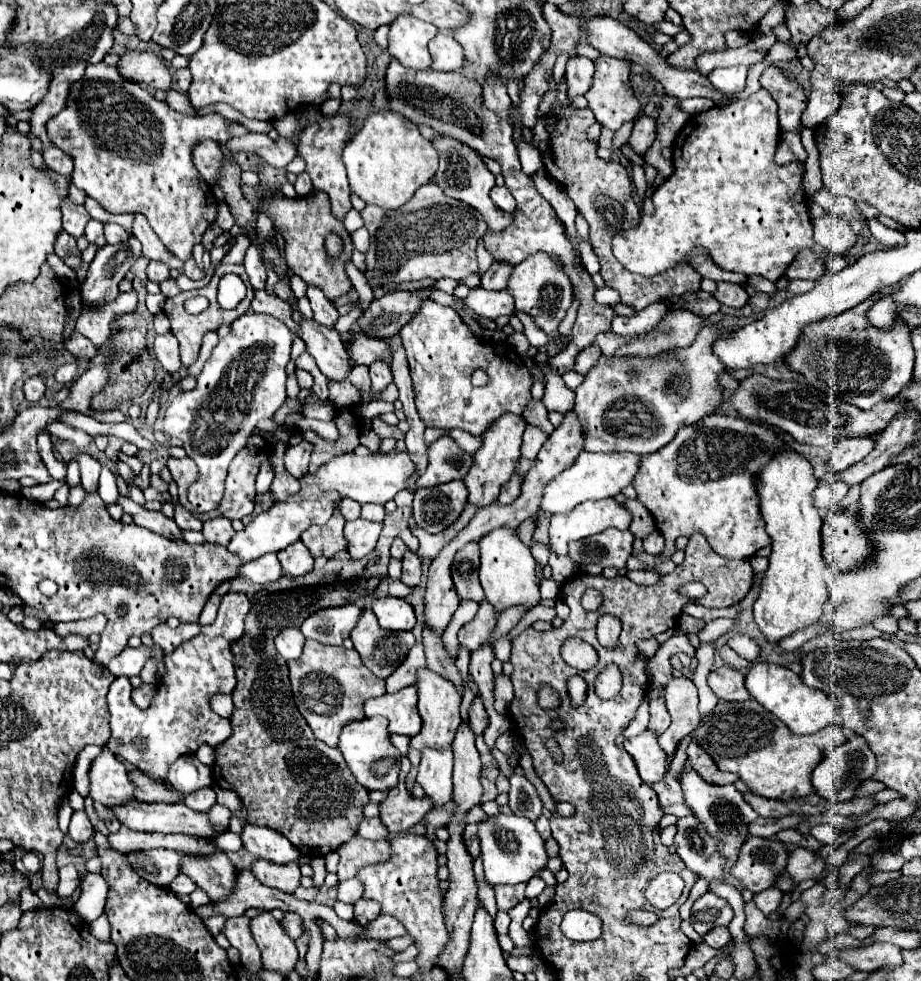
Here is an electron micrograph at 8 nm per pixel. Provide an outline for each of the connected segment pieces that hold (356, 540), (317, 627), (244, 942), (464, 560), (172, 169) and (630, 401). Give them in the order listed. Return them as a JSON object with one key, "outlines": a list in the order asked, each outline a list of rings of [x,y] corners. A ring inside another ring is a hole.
{"outlines":[[[[355,519],[355,521],[347,521],[345,525],[345,539],[349,541],[347,551],[351,553],[353,559],[365,557],[377,543],[379,533],[381,533],[383,525],[375,523],[375,521],[367,521],[367,519]]],[[[343,605],[341,609],[321,609],[321,613],[313,613],[313,617],[309,617],[305,625],[301,625],[301,633],[305,639],[313,639],[323,645],[341,645],[357,625],[359,615],[361,609],[357,605]]],[[[227,919],[225,929],[223,929],[225,937],[229,939],[231,947],[239,949],[241,953],[241,963],[243,965],[261,965],[261,957],[259,957],[259,949],[249,933],[249,919]]],[[[467,543],[453,559],[451,577],[453,577],[453,583],[455,583],[457,595],[461,599],[473,599],[473,601],[481,603],[483,589],[479,585],[477,569],[479,569],[479,549],[477,549],[477,543]]],[[[101,61],[87,65],[85,77],[71,85],[65,107],[47,123],[47,135],[53,145],[73,157],[75,171],[71,183],[75,187],[93,197],[109,213],[143,213],[163,245],[175,253],[175,257],[187,261],[191,259],[193,245],[203,239],[203,233],[217,219],[217,199],[213,197],[207,181],[197,171],[191,153],[195,145],[205,139],[226,143],[229,140],[230,122],[217,113],[205,117],[181,115],[165,101],[155,99],[147,89],[139,87],[139,83],[125,79],[115,65]]],[[[705,327],[699,331],[695,343],[687,349],[681,351],[681,357],[685,357],[689,361],[689,365],[685,365],[685,369],[681,369],[681,365],[673,365],[673,361],[661,361],[661,365],[649,365],[649,359],[605,359],[601,357],[597,367],[593,367],[587,375],[585,381],[575,389],[575,415],[583,425],[583,451],[631,451],[631,453],[655,453],[659,451],[663,445],[667,445],[679,427],[685,425],[693,425],[695,421],[699,421],[705,415],[711,415],[717,405],[721,403],[721,387],[717,385],[717,377],[721,371],[721,361],[717,361],[717,357],[713,357],[713,353],[709,353],[709,343],[713,339],[717,339],[719,329],[717,327]],[[633,367],[637,369],[637,373],[641,373],[641,377],[637,377],[637,381],[625,381],[625,369]]]]}

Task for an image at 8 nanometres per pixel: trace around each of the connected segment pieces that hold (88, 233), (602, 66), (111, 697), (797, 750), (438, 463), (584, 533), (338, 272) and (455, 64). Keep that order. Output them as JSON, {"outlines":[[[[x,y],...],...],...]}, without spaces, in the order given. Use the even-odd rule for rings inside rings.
{"outlines":[[[[91,219],[87,223],[87,229],[85,229],[85,237],[89,239],[89,243],[97,243],[97,245],[105,245],[105,237],[103,237],[103,223],[101,221],[95,221]]],[[[599,57],[595,61],[593,85],[585,93],[585,97],[589,101],[589,109],[593,111],[595,119],[611,131],[621,129],[621,125],[627,121],[635,121],[639,117],[639,113],[643,111],[641,103],[637,101],[637,97],[629,85],[629,63],[621,61],[621,59],[613,59],[613,57]]],[[[229,591],[221,603],[223,607],[219,607],[213,625],[203,627],[197,637],[183,641],[173,653],[164,658],[166,675],[161,678],[159,691],[151,707],[139,709],[131,701],[133,687],[127,677],[117,677],[111,683],[107,695],[111,739],[105,747],[143,773],[149,773],[149,777],[157,777],[157,781],[165,781],[169,765],[179,755],[195,753],[201,743],[217,747],[231,735],[229,719],[221,719],[209,709],[209,697],[215,693],[231,693],[235,689],[235,669],[229,645],[241,637],[243,619],[249,613],[251,603],[245,593],[233,591]]],[[[749,699],[743,703],[719,701],[715,713],[695,729],[695,741],[717,761],[721,771],[739,773],[753,793],[787,801],[813,793],[811,775],[821,763],[823,751],[843,745],[847,737],[839,723],[831,723],[813,735],[795,735],[773,713],[763,709],[755,699]]],[[[439,437],[429,447],[445,447],[445,449],[435,449],[429,453],[429,465],[425,473],[419,475],[417,487],[433,487],[453,479],[463,479],[469,467],[473,465],[473,457],[463,453],[449,437]],[[449,447],[457,447],[457,449],[449,449]]],[[[615,499],[583,501],[571,513],[557,513],[549,523],[551,549],[557,555],[567,555],[571,541],[581,541],[607,527],[627,529],[631,515]]],[[[317,191],[315,195],[305,199],[263,199],[261,209],[273,219],[275,227],[283,233],[287,265],[295,275],[299,275],[307,285],[321,287],[331,301],[339,295],[345,295],[352,288],[349,277],[345,275],[343,263],[351,259],[353,243],[349,233],[343,229],[343,223],[333,217],[329,197],[325,197],[325,193]],[[329,233],[335,233],[343,239],[343,249],[335,257],[329,257],[325,249],[325,239]]],[[[439,31],[437,37],[433,37],[429,43],[429,53],[433,59],[431,69],[435,71],[455,71],[463,65],[463,49],[451,33]]]]}

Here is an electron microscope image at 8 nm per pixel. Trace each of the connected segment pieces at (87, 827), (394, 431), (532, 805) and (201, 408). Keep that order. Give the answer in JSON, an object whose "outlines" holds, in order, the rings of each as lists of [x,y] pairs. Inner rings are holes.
{"outlines":[[[[75,811],[69,825],[69,837],[77,843],[85,843],[93,837],[93,825],[85,811]]],[[[373,417],[371,419],[371,429],[381,437],[381,439],[387,439],[387,437],[393,437],[393,439],[403,439],[403,433],[397,429],[397,427],[391,427],[387,425],[385,421],[381,421],[379,417]]],[[[513,775],[509,789],[509,807],[515,815],[527,817],[531,821],[537,821],[543,813],[543,803],[539,799],[537,789],[527,781],[525,775]]],[[[247,311],[245,315],[233,321],[229,335],[219,339],[219,343],[213,347],[209,359],[203,365],[203,371],[197,375],[195,389],[181,391],[165,405],[163,433],[167,433],[169,437],[181,439],[183,449],[199,467],[199,479],[189,487],[189,501],[195,511],[203,513],[203,511],[213,511],[219,507],[223,499],[223,491],[225,491],[225,477],[227,477],[229,463],[241,449],[245,449],[247,439],[253,435],[255,425],[261,419],[271,419],[275,411],[285,403],[287,399],[285,367],[289,363],[291,341],[293,341],[293,333],[289,331],[285,323],[265,313]]]]}

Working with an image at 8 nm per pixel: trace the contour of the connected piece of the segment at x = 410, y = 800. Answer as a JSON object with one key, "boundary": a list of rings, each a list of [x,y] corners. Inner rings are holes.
{"boundary":[[[407,755],[401,758],[401,768],[397,787],[393,787],[387,795],[387,799],[381,803],[379,817],[387,825],[391,833],[405,833],[411,825],[421,821],[431,809],[433,801],[429,797],[413,797],[406,788],[406,776],[408,775],[411,762]]]}

